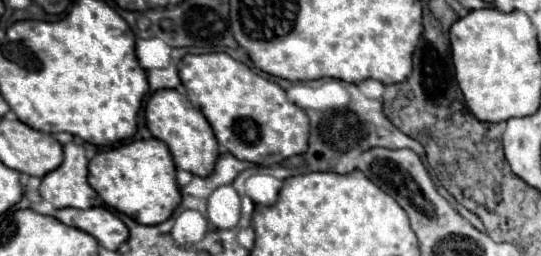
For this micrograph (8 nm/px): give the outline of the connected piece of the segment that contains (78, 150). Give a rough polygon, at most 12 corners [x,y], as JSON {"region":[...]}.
{"region":[[63,146],[59,168],[41,178],[53,208],[101,206],[87,182],[85,146]]}

